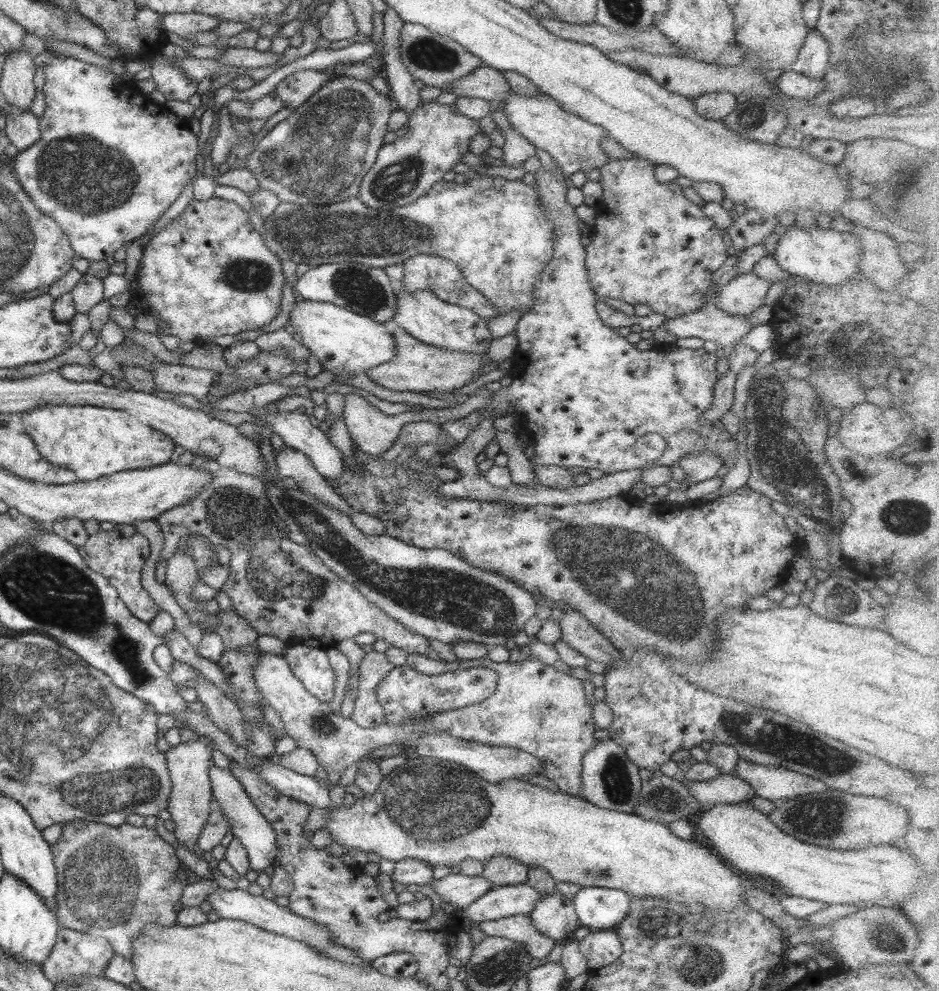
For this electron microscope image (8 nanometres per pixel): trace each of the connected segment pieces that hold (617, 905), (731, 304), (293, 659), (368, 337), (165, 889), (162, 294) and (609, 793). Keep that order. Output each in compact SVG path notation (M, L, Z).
M590 886L581 888L573 897L579 926L593 931L615 930L619 927L630 910L631 898L626 892L616 888L600 888Z
M754 273L736 275L730 283L715 290L710 303L728 314L747 316L764 304L771 284Z
M289 645L280 656L288 661L292 674L298 677L298 680L300 680L310 695L315 696L318 700L325 703L332 701L336 676L328 661L328 654L325 649L307 647L304 645Z
M298 298L289 320L294 328L293 337L302 340L302 344L318 358L323 372L329 370L338 374L348 371L357 375L388 363L396 355L396 340L392 336L391 324L376 322L372 316L360 316L348 308Z
M88 821L86 826L75 828L74 824L62 824L62 832L60 838L51 846L54 857L54 865L56 865L56 883L58 883L58 890L56 890L56 911L57 921L62 928L77 929L80 933L90 933L91 936L103 937L104 940L112 946L112 951L115 955L122 956L126 959L133 958L133 943L137 937L141 936L146 925L154 924L160 927L172 927L177 924L177 911L179 908L180 898L184 892L184 886L180 884L180 880L176 880L176 873L182 867L182 863L178 860L178 851L173 845L167 843L156 830L149 829L143 825L136 827L129 823L121 824L113 827L101 823Z
M214 196L205 201L192 199L180 215L166 224L159 233L148 241L143 251L144 255L137 268L138 275L135 277L139 284L139 292L142 294L141 299L146 300L146 307L149 310L156 310L158 316L161 316L161 322L166 324L166 329L164 329L163 333L170 334L170 336L178 336L182 343L194 343L196 340L200 340L200 342L211 346L212 339L216 338L216 336L240 334L240 332L248 332L248 330L256 330L266 326L266 324L272 322L273 318L276 318L281 310L282 290L286 283L285 278L287 275L283 270L282 260L275 257L265 246L262 234L254 230L254 226L250 221L250 214L234 201L226 201Z
M614 740L597 741L583 756L582 791L580 797L588 802L616 812L632 814L642 788L639 767L627 757L627 754Z

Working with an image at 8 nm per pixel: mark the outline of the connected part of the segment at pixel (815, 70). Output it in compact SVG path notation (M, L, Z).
M809 29L806 41L800 48L798 58L787 67L787 70L810 76L823 78L828 65L829 43L817 29Z

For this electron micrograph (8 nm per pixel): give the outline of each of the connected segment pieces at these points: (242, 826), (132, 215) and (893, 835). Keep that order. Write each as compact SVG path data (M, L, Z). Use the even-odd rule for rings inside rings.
M212 765L210 782L212 782L214 805L217 805L220 813L228 821L234 838L238 839L246 847L250 869L260 872L264 871L264 868L274 865L277 860L278 850L276 847L277 834L268 819L254 805L250 795L244 791L244 787L236 779L236 776L232 774L230 768L222 769Z
M60 56L48 58L44 71L44 96L46 96L46 111L39 118L39 129L42 136L36 144L32 144L28 150L19 152L14 157L16 175L20 177L20 184L27 191L36 207L46 216L52 217L68 237L72 250L83 259L106 260L113 257L118 249L124 245L130 245L134 240L144 236L152 229L156 221L168 210L168 207L180 196L184 187L197 176L196 155L198 154L198 134L190 130L189 120L170 112L165 105L153 103L149 96L138 89L135 80L121 81L116 79L116 74L98 65L88 64L73 57Z
M832 789L781 800L768 815L782 832L806 844L838 850L860 850L870 844L894 844L906 834L908 826L906 810L898 804L874 796L850 795Z

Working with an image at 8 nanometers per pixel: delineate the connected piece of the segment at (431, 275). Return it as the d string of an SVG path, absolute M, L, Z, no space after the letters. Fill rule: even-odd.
M415 255L403 262L404 277L402 278L403 289L406 292L414 292L414 290L432 291L434 296L438 296L440 300L450 304L456 304L464 308L469 308L478 316L486 319L486 322L492 317L498 316L498 308L486 298L481 292L478 292L468 281L464 279L460 267L451 260L433 256L433 255Z

